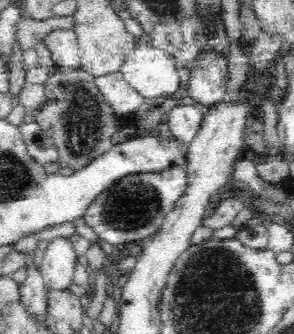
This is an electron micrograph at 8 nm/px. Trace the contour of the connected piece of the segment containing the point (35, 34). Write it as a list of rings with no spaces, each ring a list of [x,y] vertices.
[[[20,16],[17,22],[16,39],[19,39],[23,50],[35,48],[37,40],[43,40],[45,35],[52,30],[72,28],[73,17],[55,18],[49,16],[46,19],[33,20],[27,16]]]

